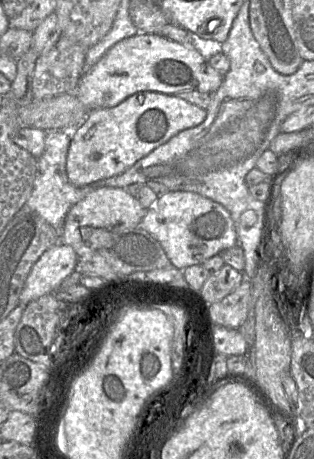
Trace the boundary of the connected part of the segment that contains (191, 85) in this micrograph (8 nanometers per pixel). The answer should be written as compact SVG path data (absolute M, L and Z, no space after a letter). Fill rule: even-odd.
M137 33L114 44L100 59L81 75L74 93L89 110L113 108L129 96L144 91L154 91L168 95L197 90L213 94L221 85L223 76L212 68L193 45L183 45L156 34Z

